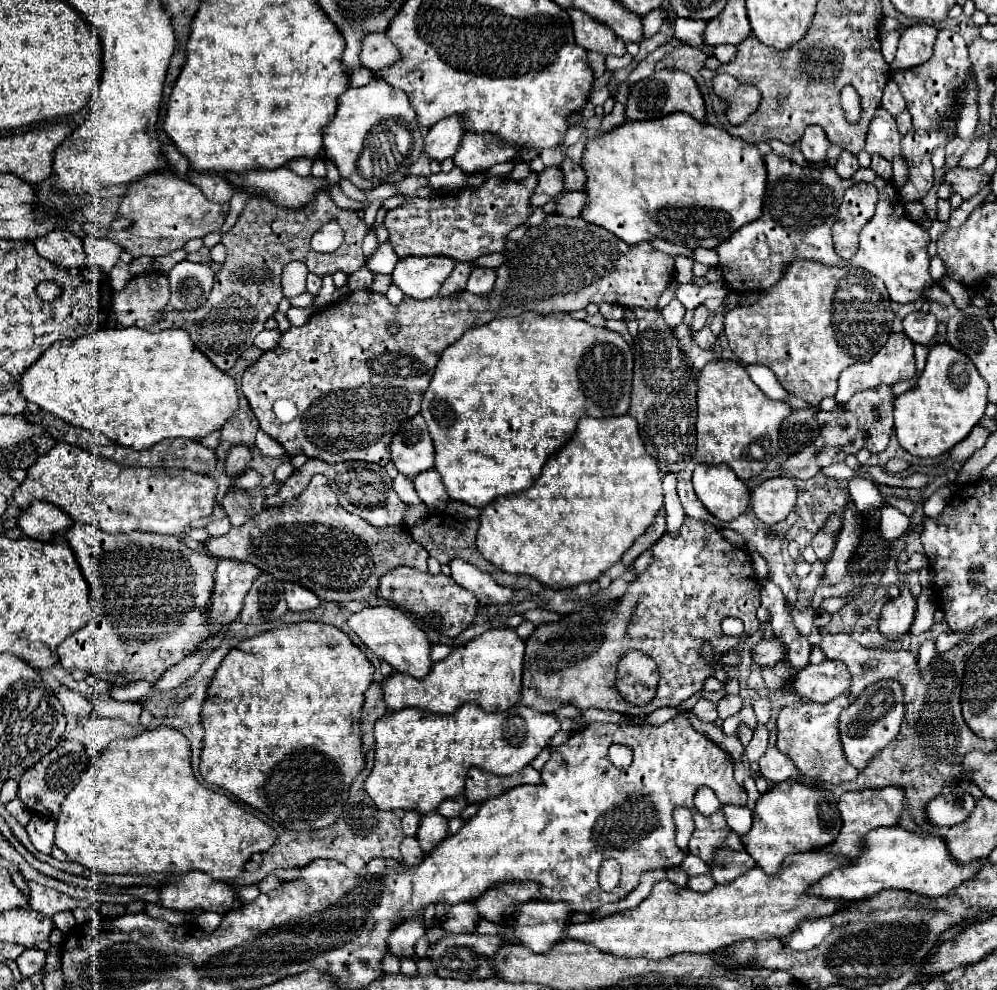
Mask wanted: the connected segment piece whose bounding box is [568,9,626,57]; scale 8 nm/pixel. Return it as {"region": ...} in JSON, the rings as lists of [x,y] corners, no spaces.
{"region":[[[568,9],[568,15],[572,19],[574,37],[580,47],[586,51],[596,51],[602,55],[616,55],[622,57],[626,53],[624,41],[620,41],[612,29],[592,19],[588,13],[578,9]]]}

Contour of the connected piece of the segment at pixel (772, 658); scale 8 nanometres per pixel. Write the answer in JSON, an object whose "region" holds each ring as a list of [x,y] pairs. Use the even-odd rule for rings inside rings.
{"region":[[[772,639],[772,641],[760,641],[760,643],[756,643],[752,647],[752,659],[760,667],[772,667],[782,657],[784,657],[784,649],[782,649],[782,643],[776,641],[776,639]]]}

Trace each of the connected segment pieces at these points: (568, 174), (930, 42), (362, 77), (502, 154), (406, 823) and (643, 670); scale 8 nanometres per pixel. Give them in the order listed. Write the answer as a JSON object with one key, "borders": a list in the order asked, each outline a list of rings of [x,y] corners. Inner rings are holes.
{"borders":[[[[566,159],[562,163],[562,171],[564,171],[564,179],[566,179],[566,189],[570,189],[570,191],[584,189],[584,185],[586,185],[586,171],[582,169],[582,165],[574,167],[574,163],[570,159]]],[[[914,23],[914,25],[906,27],[900,35],[894,67],[908,69],[908,67],[916,67],[916,65],[928,61],[932,55],[936,35],[938,35],[938,29],[934,25]]],[[[358,69],[358,71],[354,71],[352,75],[350,75],[350,87],[362,87],[362,85],[366,85],[368,81],[372,79],[372,71],[370,69]]],[[[464,133],[462,143],[454,155],[454,163],[466,173],[474,173],[488,169],[494,163],[510,161],[518,155],[518,151],[518,145],[498,145],[490,133]]],[[[406,811],[406,815],[402,817],[402,829],[406,835],[416,835],[420,825],[420,813],[416,811]]],[[[630,650],[618,667],[618,691],[634,705],[646,705],[658,685],[658,667],[652,657]]]]}

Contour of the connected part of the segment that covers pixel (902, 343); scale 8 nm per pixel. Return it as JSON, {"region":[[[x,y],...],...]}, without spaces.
{"region":[[[892,333],[890,339],[886,341],[886,345],[870,361],[850,365],[850,369],[844,369],[840,373],[838,391],[836,391],[834,399],[838,403],[846,403],[846,401],[850,401],[850,397],[854,393],[874,389],[878,385],[894,385],[898,381],[908,381],[908,379],[914,377],[914,373],[916,373],[916,367],[914,367],[914,343],[906,337],[906,333]]]}

